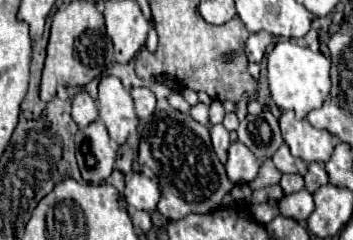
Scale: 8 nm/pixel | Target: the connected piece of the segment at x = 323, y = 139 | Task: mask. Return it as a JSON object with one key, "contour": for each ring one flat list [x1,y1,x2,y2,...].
{"contour":[[283,111,279,125,293,157,301,157,305,163,325,163,331,157,337,141,329,131,315,129,307,119,295,119,293,111]]}

